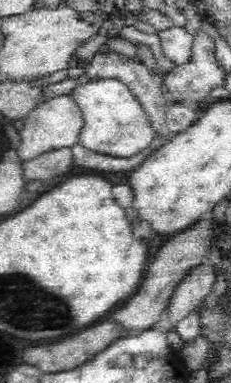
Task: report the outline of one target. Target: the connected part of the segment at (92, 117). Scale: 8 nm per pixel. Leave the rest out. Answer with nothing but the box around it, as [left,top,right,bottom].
[72,78,156,158]

